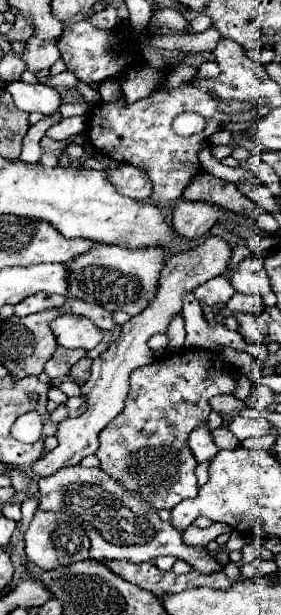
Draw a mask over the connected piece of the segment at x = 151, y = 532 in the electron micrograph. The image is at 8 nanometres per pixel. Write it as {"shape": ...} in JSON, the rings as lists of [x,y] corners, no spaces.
{"shape":[[[62,468],[48,478],[38,480],[40,486],[40,510],[68,512],[88,534],[92,548],[92,560],[130,560],[130,562],[150,562],[158,556],[172,556],[188,562],[200,574],[222,572],[224,566],[208,554],[204,546],[188,546],[182,540],[182,532],[172,528],[170,522],[160,520],[156,510],[146,504],[134,492],[124,492],[116,480],[110,480],[102,468]]]}

